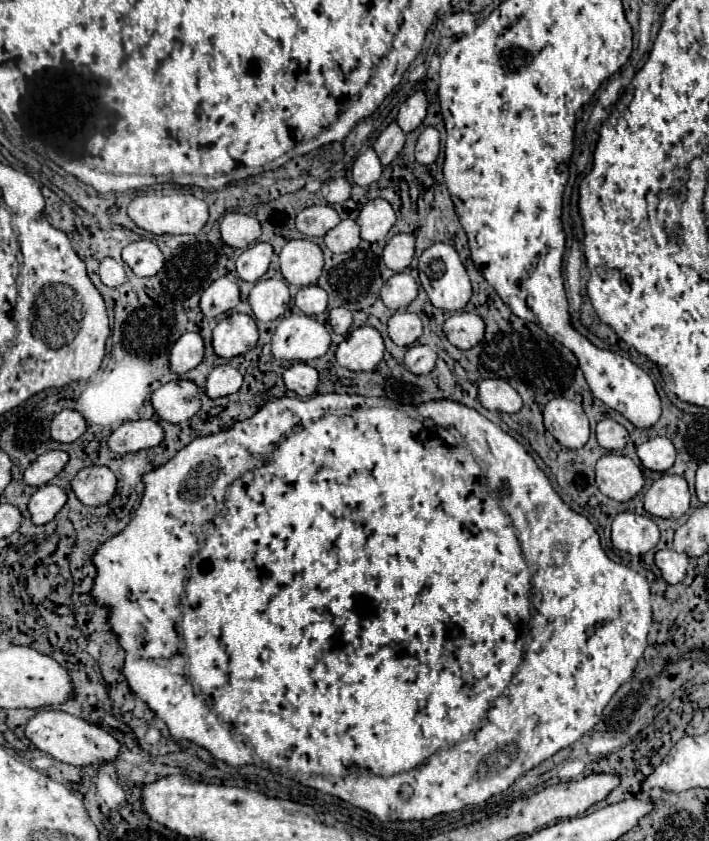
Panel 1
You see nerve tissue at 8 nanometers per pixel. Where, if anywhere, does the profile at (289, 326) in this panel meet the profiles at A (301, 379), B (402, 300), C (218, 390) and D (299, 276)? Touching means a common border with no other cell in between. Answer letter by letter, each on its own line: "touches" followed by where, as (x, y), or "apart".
A: touches (299, 361)
B: apart
C: apart
D: apart

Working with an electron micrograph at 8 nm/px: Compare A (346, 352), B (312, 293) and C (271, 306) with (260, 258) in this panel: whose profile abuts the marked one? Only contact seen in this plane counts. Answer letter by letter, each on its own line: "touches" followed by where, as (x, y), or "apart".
A: apart
B: apart
C: touches (263, 273)

